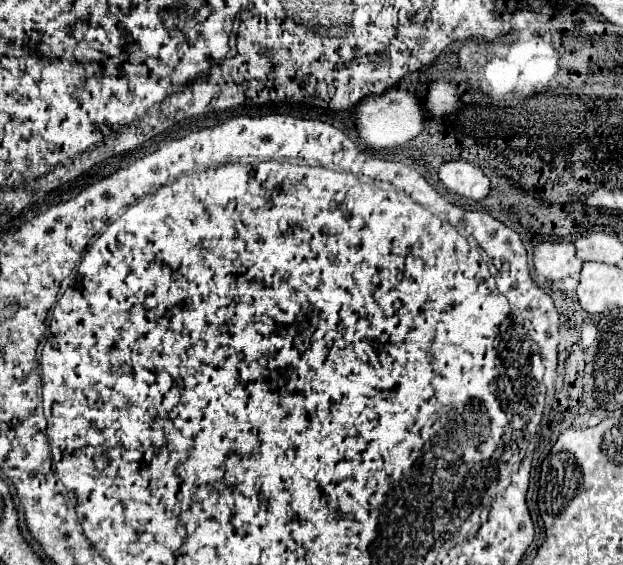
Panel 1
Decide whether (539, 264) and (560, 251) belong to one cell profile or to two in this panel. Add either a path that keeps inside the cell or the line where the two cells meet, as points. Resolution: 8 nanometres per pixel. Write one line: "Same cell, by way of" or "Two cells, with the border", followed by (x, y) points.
Same cell, by way of (553, 264)

